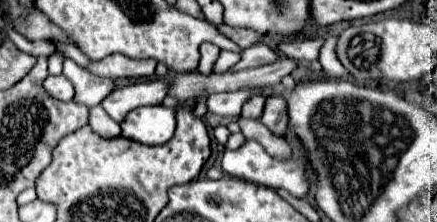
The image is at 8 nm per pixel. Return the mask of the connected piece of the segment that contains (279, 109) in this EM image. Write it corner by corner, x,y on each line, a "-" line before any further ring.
281,93
269,95
269,99
265,99
265,109
263,109
263,115
261,115
261,123
265,123
273,133
285,135
289,115
287,115
287,101
283,99

